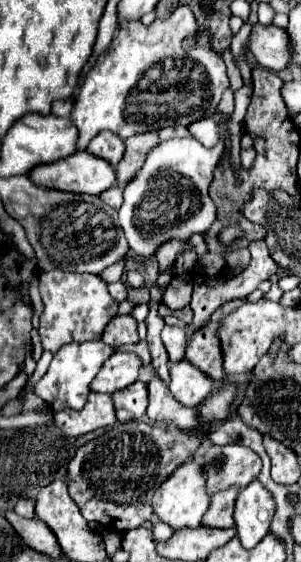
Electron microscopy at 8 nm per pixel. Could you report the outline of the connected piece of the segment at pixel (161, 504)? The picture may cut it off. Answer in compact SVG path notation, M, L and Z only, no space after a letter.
M190 460L182 464L154 494L152 510L160 522L168 524L174 532L182 528L198 528L204 512L208 510L210 494L204 488L204 472L200 472L200 462Z

